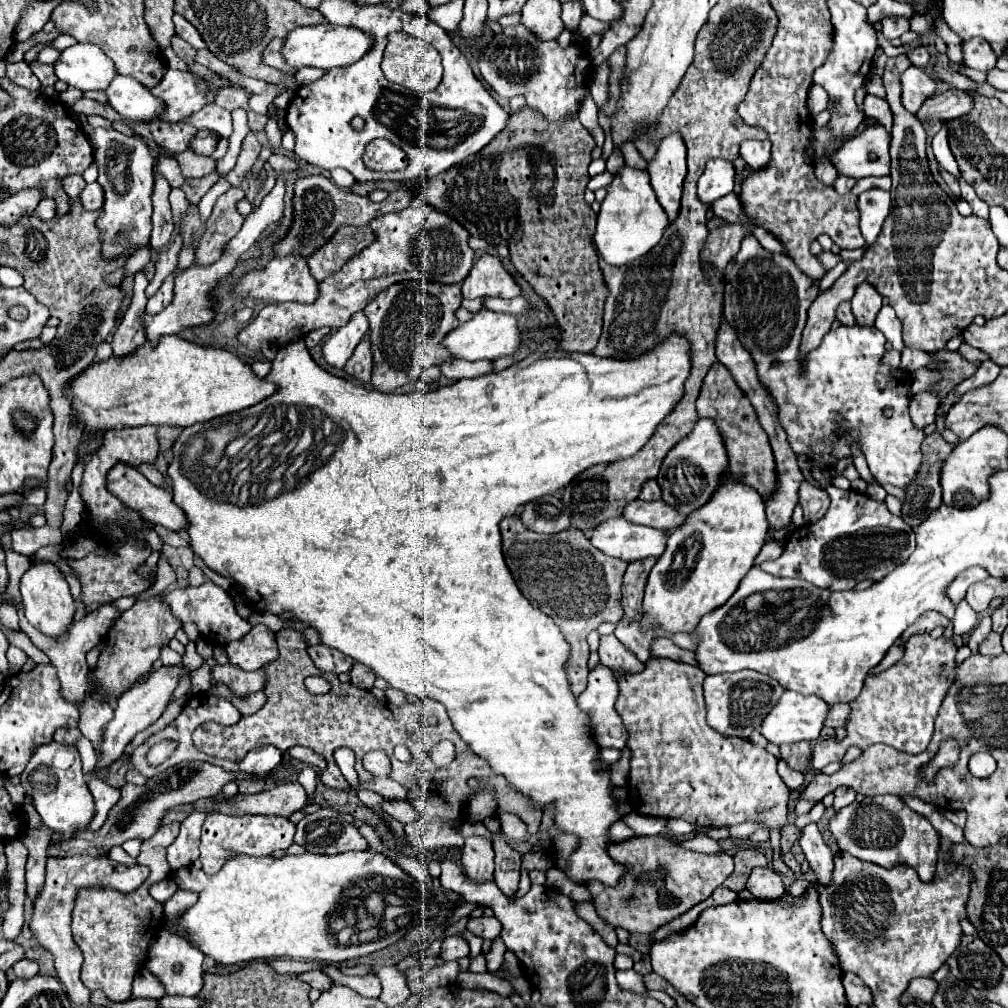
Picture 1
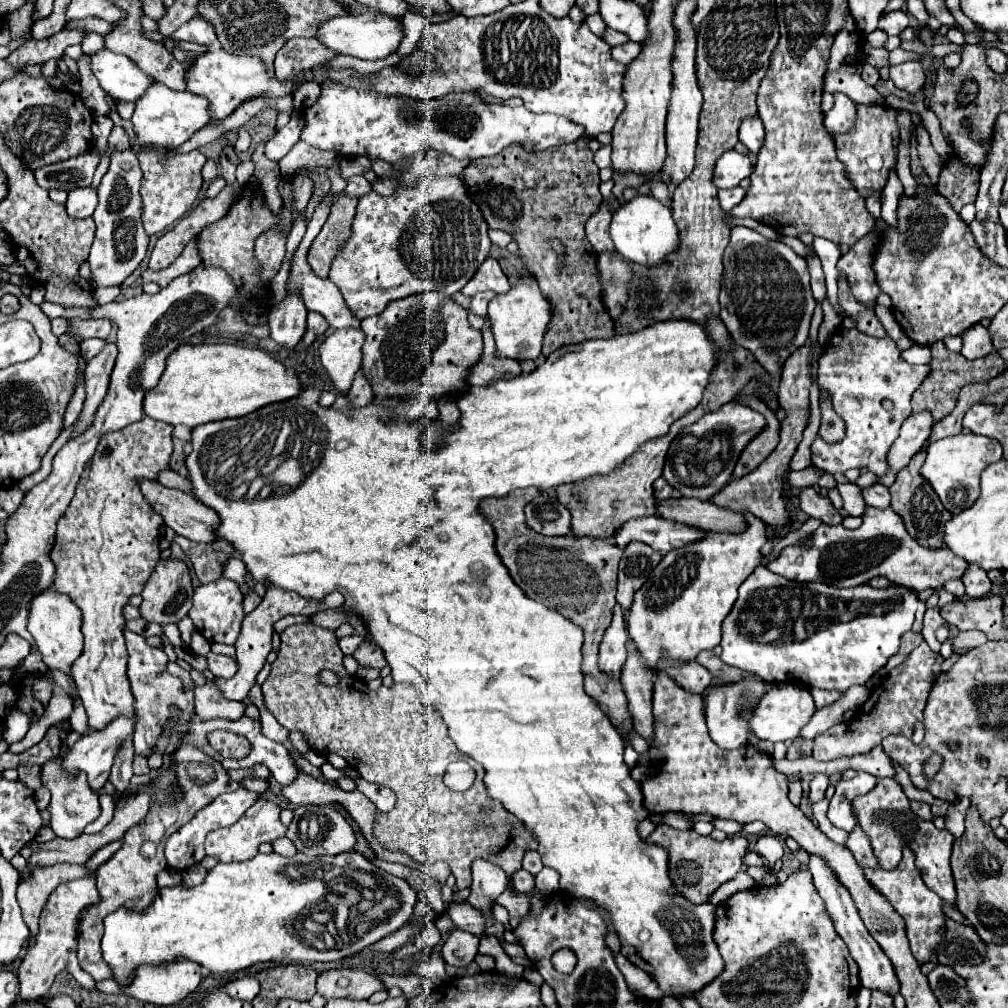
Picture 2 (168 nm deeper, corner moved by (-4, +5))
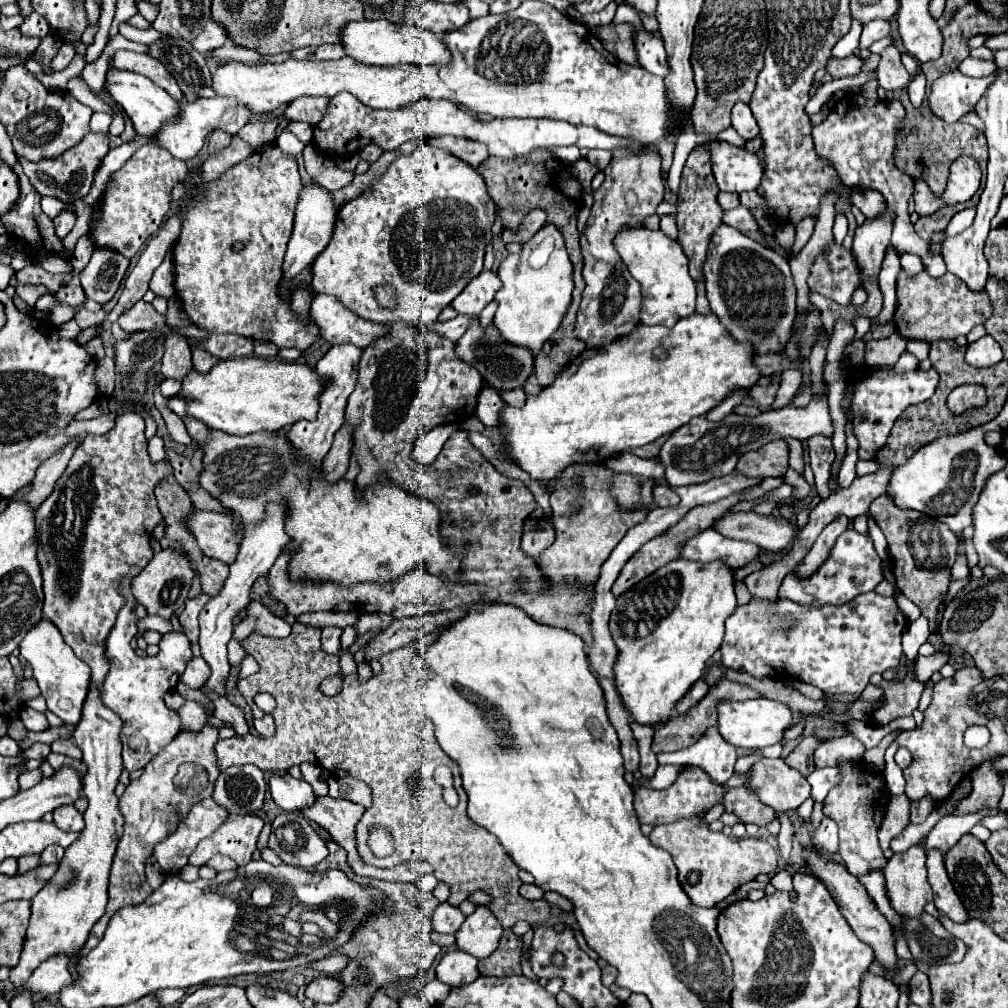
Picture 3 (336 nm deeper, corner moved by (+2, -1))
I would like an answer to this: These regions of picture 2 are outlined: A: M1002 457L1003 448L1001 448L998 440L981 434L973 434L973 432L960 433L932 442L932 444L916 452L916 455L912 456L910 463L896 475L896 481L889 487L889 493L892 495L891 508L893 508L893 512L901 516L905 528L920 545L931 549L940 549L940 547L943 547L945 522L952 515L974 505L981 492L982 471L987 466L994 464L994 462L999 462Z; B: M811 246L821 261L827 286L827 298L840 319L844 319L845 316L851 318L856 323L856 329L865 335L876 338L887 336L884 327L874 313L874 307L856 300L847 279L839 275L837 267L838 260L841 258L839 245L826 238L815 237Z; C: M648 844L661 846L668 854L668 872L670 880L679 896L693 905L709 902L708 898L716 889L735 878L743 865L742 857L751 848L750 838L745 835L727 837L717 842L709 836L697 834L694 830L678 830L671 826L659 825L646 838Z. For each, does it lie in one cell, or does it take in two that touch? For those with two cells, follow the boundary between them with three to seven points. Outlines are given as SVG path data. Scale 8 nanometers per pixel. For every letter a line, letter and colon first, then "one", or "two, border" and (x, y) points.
A: two, border (925, 446), (925, 460), (919, 469), (919, 473), (934, 490), (940, 502), (953, 514)
B: two, border (840, 276), (836, 280), (838, 287), (836, 301), (845, 315)
C: one

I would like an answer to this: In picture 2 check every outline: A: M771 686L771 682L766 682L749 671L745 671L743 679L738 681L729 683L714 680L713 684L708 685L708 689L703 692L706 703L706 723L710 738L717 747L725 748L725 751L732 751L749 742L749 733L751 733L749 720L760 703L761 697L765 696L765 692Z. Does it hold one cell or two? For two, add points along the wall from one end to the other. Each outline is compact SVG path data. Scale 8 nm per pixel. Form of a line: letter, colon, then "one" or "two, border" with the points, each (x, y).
A: one

